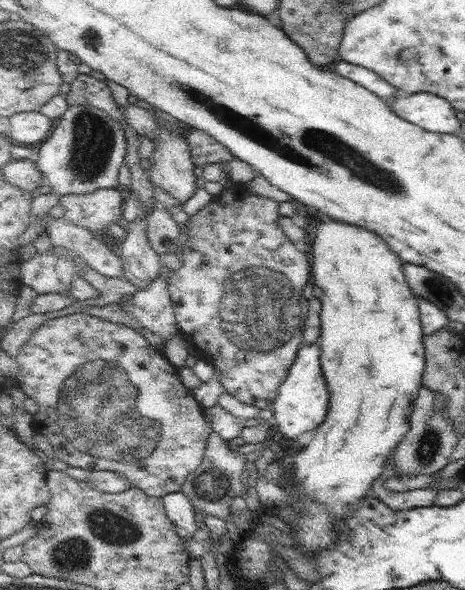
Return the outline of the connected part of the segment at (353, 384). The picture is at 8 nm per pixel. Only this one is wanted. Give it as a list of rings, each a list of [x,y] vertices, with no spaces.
[[[325,220],[317,224],[311,252],[314,254],[314,278],[323,291],[323,336],[319,344],[324,350],[322,362],[332,390],[332,409],[328,420],[317,429],[309,446],[305,446],[290,461],[292,476],[285,489],[301,499],[297,505],[301,516],[293,519],[297,538],[304,554],[317,556],[337,546],[339,532],[335,526],[341,520],[349,522],[349,514],[358,502],[371,496],[374,482],[384,476],[386,464],[405,440],[414,400],[423,386],[425,356],[421,344],[421,322],[417,300],[407,280],[404,258],[401,258],[383,236],[373,230],[340,220]]]

